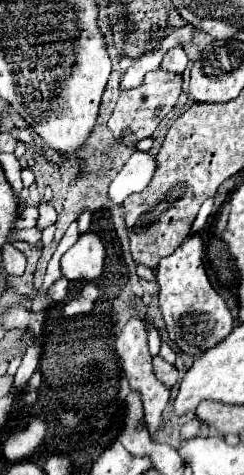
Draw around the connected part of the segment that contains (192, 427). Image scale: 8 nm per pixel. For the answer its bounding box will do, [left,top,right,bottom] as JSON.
[180,417,201,440]

